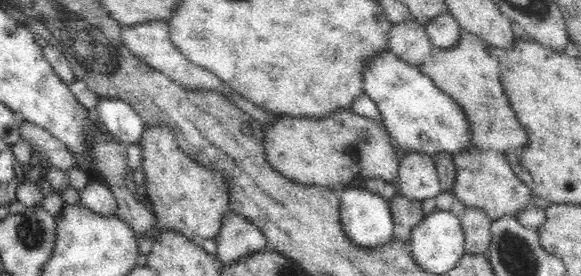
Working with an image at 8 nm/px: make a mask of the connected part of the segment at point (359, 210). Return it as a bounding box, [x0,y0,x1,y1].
[339,186,394,248]

